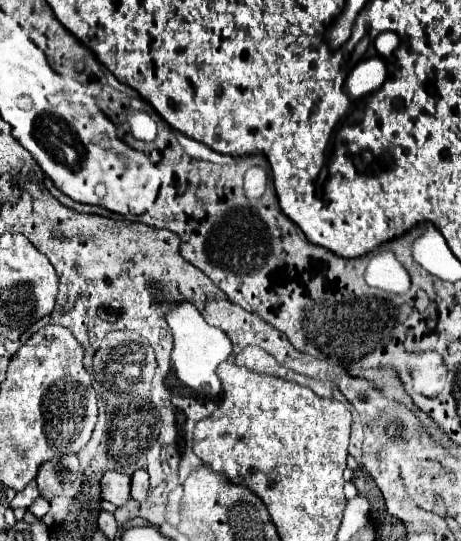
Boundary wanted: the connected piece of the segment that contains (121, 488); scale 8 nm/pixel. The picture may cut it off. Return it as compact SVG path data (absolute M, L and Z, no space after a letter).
M106 472L102 476L102 500L112 502L114 506L122 506L130 500L130 476L120 472Z

